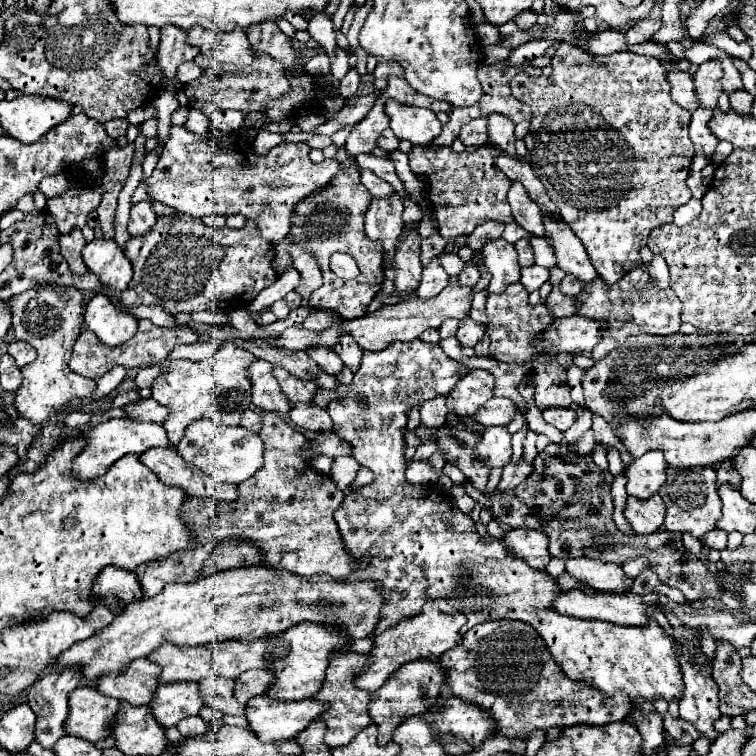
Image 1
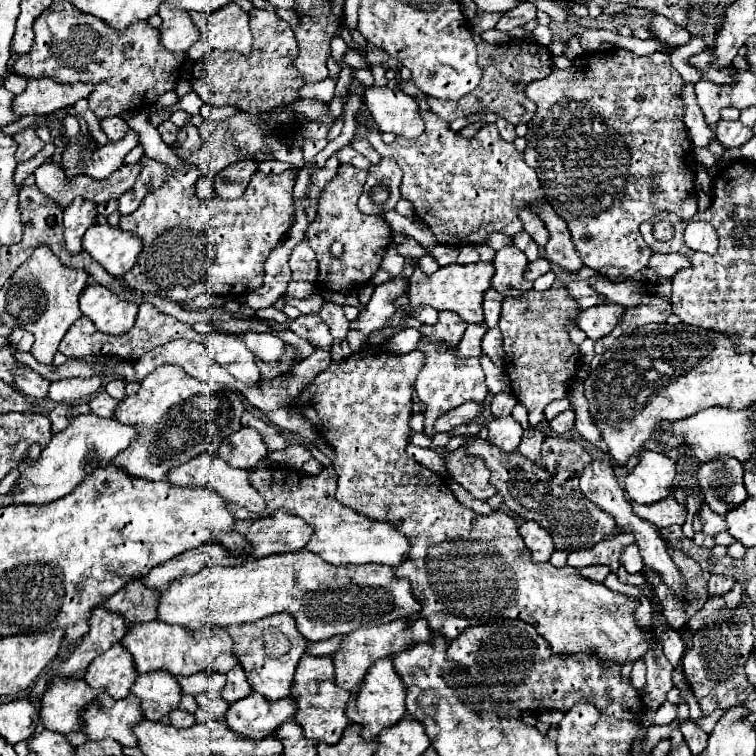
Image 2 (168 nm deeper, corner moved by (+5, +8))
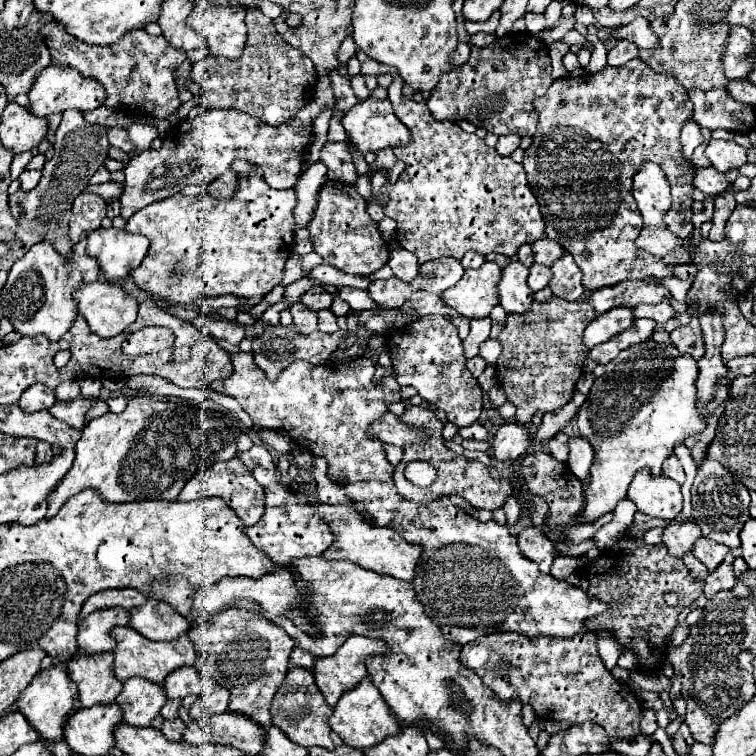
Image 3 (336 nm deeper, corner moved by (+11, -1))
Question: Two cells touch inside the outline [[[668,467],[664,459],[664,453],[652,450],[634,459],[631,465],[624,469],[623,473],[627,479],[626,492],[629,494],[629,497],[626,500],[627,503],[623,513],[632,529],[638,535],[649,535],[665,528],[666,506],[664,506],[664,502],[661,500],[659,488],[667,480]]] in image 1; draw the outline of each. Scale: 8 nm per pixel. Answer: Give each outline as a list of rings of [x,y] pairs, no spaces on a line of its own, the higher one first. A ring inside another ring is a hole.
[[[652,450],[634,459],[624,475],[627,479],[627,493],[630,497],[646,501],[659,493],[659,488],[667,480],[668,464],[664,453]]]
[[[659,493],[646,501],[630,496],[626,501],[624,517],[638,535],[649,535],[665,528],[666,506]]]

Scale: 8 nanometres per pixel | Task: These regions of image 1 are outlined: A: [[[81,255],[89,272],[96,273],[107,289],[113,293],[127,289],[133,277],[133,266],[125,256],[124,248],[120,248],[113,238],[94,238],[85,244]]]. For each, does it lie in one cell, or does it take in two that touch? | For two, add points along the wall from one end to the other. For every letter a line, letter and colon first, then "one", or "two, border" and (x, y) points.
A: one

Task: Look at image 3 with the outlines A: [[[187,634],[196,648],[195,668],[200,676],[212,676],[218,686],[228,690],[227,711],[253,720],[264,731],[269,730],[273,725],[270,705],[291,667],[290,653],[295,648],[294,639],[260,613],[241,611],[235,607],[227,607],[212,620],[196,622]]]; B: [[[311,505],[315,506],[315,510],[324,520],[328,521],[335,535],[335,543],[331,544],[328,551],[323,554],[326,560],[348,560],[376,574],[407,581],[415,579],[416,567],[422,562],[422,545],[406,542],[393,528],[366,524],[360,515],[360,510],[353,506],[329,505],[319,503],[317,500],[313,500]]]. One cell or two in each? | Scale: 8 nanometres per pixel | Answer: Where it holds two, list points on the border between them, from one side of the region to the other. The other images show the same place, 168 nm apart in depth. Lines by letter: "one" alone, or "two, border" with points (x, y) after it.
A: one
B: one

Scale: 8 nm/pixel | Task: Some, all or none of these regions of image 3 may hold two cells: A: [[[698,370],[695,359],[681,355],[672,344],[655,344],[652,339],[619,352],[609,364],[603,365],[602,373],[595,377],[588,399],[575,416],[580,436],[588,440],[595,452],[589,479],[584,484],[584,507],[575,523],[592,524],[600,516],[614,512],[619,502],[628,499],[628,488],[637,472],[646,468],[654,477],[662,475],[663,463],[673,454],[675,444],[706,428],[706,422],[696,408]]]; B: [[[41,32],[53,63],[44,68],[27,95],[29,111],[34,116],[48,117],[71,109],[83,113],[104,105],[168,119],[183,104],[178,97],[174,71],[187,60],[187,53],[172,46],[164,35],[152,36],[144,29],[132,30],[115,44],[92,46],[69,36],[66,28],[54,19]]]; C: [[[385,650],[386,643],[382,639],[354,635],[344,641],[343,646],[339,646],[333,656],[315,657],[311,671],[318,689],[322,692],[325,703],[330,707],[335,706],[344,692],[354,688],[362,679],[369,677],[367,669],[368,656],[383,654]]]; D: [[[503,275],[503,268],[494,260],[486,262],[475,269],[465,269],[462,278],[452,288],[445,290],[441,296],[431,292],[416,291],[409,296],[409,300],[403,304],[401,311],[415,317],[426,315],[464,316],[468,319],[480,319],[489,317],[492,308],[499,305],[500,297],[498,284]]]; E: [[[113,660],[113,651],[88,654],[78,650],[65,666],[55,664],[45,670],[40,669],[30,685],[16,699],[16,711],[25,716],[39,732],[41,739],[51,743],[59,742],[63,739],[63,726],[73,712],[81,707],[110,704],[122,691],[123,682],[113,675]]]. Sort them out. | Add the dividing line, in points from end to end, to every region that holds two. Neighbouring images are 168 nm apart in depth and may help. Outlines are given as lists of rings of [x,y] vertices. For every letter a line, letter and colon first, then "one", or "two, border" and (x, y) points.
A: one
B: two, border (52, 63), (74, 67), (85, 77), (95, 78), (105, 90), (103, 104)
C: one
D: two, border (441, 296), (441, 299), (446, 304), (461, 314)
E: two, border (65, 665), (67, 675), (76, 687), (77, 700), (81, 706)

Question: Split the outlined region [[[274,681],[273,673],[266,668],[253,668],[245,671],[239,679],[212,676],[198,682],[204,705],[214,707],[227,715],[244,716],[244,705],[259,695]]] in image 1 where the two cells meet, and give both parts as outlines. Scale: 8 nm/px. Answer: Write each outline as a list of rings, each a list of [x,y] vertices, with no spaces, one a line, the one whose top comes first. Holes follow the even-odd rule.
[[[266,668],[247,670],[239,679],[234,680],[235,699],[244,706],[251,698],[263,695],[272,681],[274,681],[273,673]]]
[[[212,676],[198,682],[204,705],[227,715],[244,716],[244,706],[235,699],[234,680]]]

